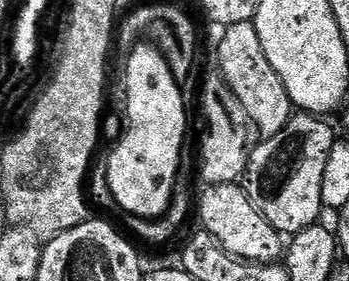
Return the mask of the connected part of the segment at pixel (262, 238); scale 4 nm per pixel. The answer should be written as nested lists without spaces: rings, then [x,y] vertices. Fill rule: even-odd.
[[[215,183],[205,188],[198,203],[201,226],[230,255],[250,263],[278,263],[284,255],[284,236],[252,205],[245,186],[238,183]]]

